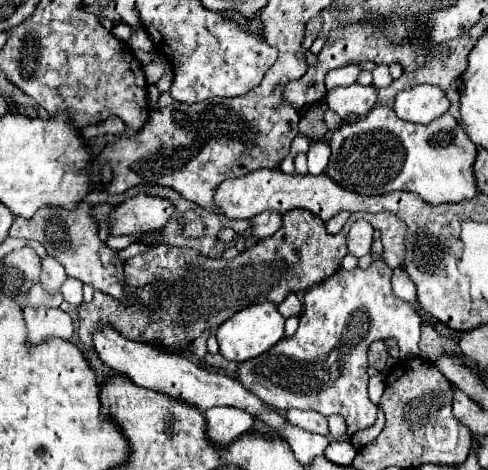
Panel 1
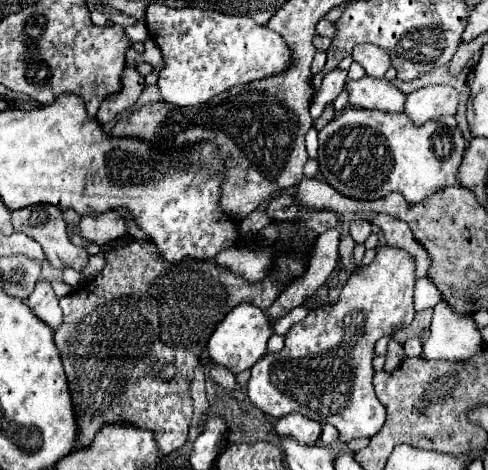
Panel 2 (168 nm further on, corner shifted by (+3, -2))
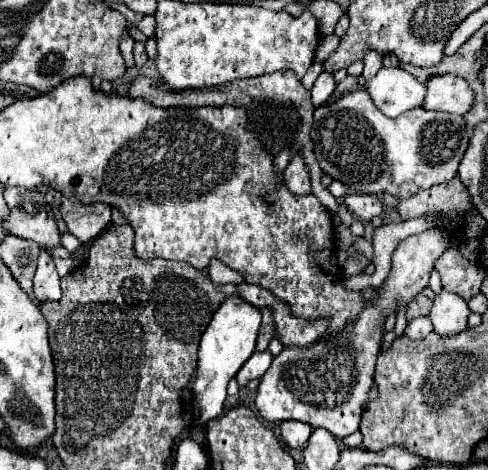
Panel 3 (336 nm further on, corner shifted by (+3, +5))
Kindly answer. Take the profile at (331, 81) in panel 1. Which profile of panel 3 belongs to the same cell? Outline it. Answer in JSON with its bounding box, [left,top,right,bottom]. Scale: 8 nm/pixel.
[310,71,336,107]

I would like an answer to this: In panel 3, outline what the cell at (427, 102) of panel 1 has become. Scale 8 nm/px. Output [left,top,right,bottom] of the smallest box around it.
[424,75,472,115]

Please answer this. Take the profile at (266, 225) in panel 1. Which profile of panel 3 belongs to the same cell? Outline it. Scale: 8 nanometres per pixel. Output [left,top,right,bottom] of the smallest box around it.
[284,155,310,197]

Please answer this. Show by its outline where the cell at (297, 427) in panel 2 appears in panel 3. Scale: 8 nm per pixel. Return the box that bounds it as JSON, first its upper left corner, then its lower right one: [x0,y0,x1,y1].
[280,421,312,449]

